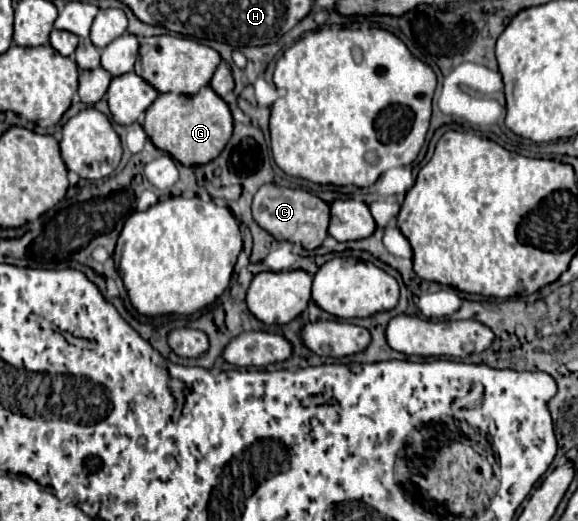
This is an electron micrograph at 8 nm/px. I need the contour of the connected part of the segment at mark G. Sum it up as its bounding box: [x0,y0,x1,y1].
[143,86,233,166]

